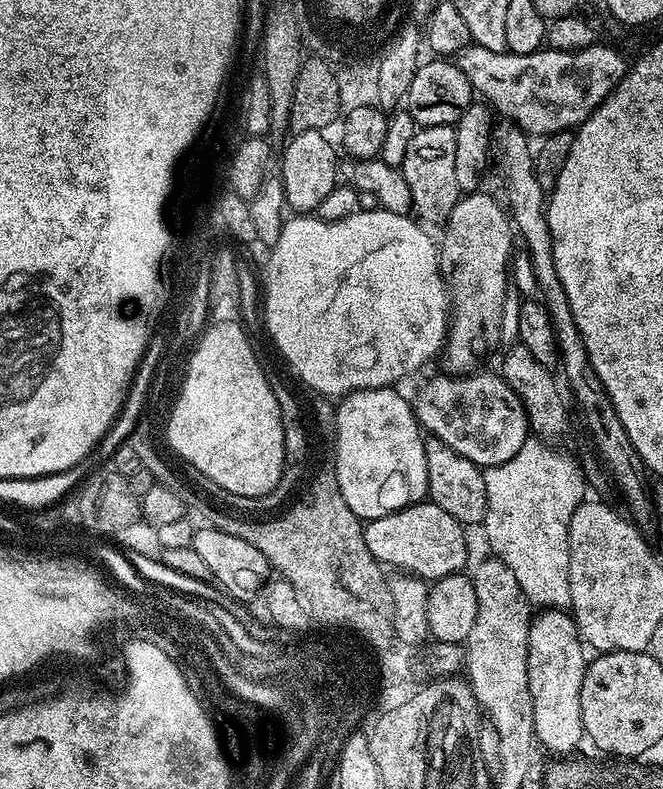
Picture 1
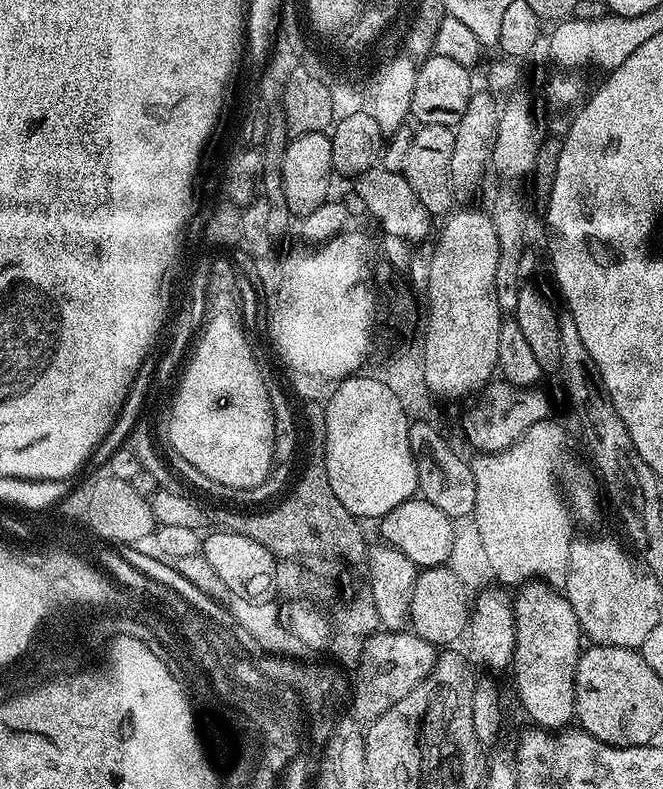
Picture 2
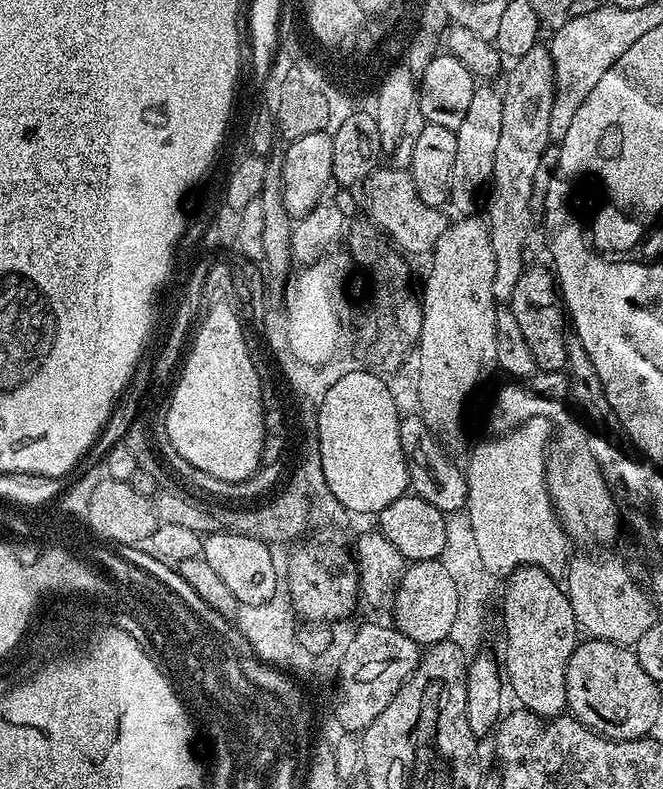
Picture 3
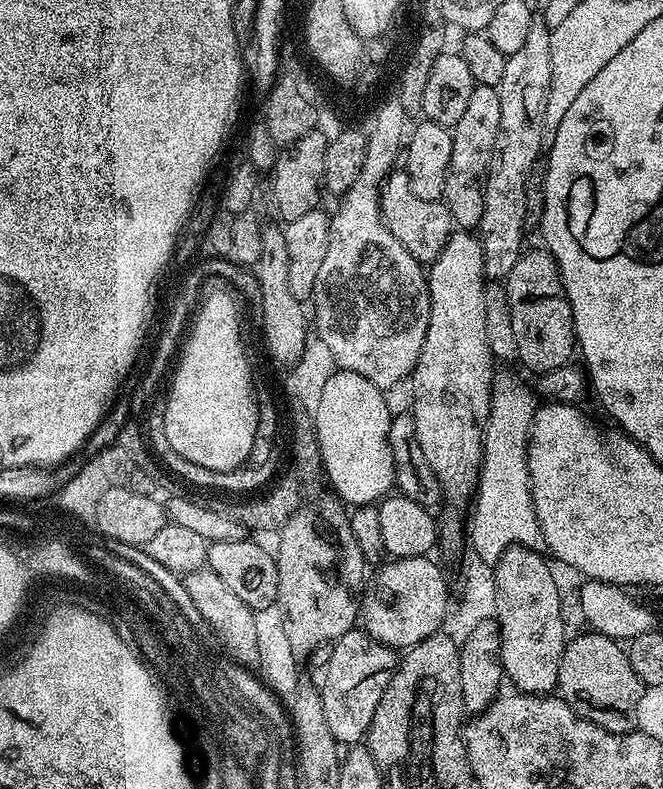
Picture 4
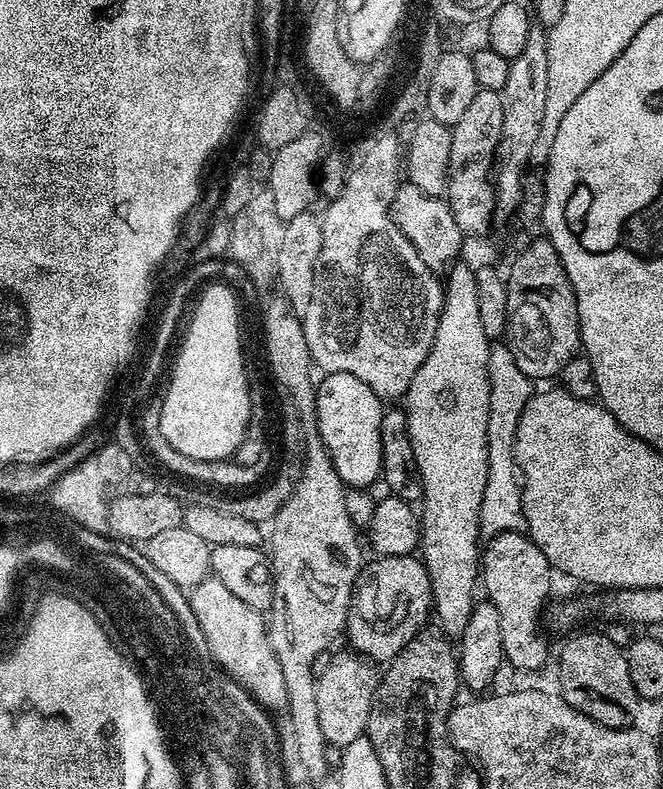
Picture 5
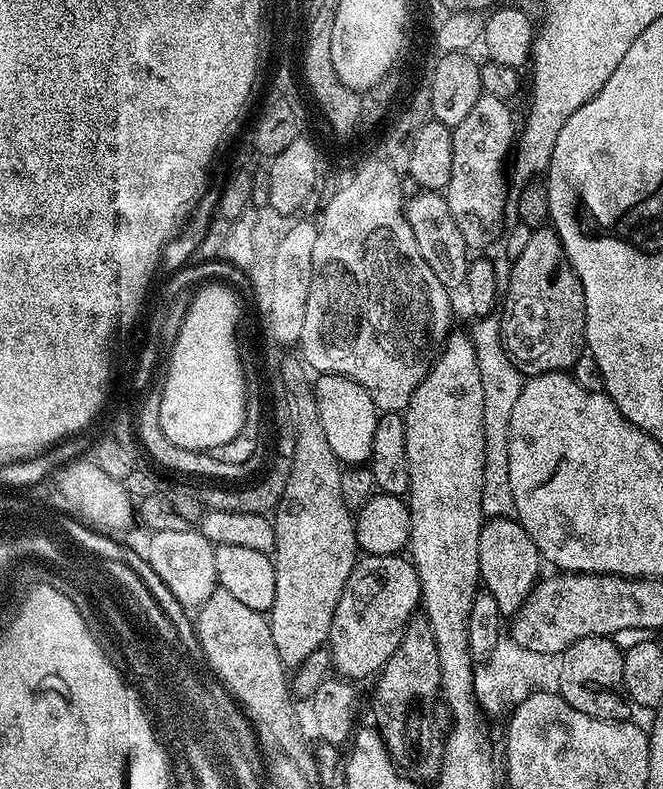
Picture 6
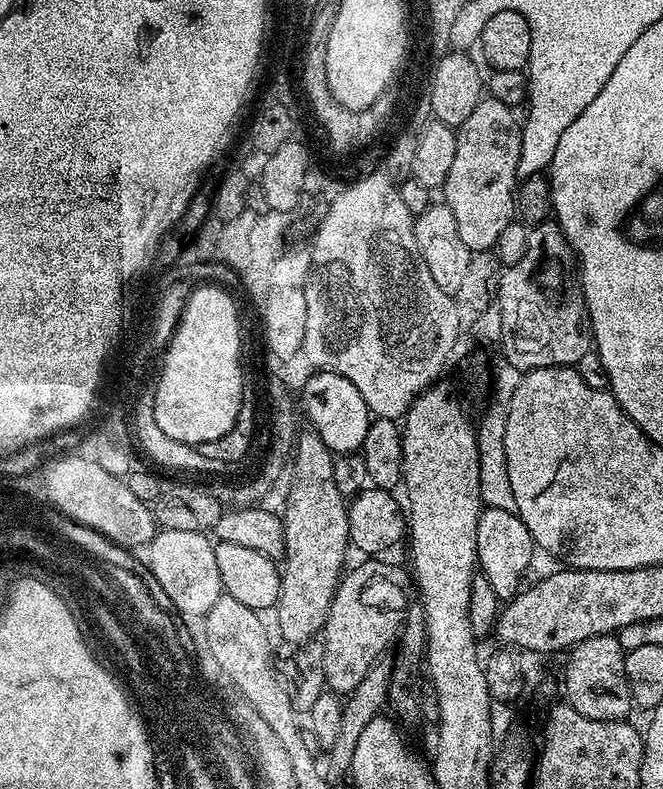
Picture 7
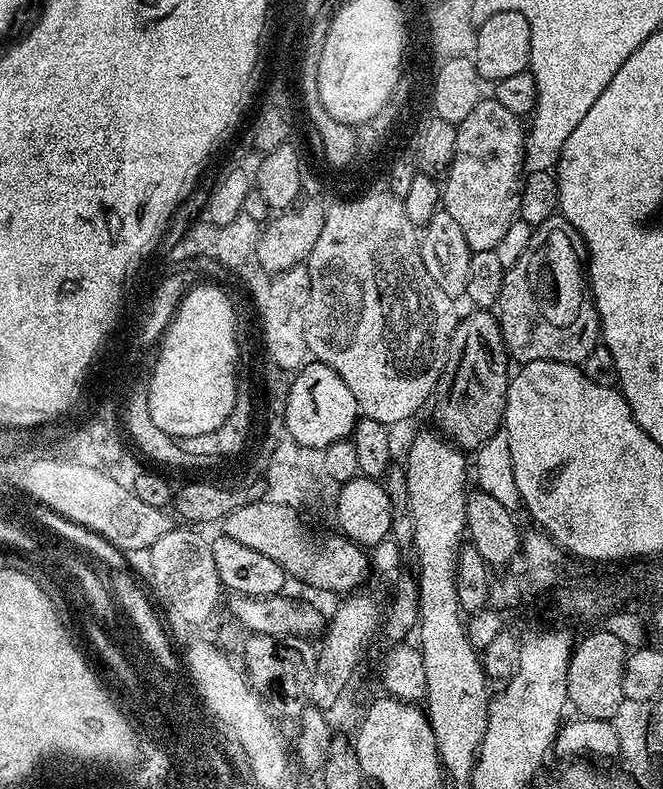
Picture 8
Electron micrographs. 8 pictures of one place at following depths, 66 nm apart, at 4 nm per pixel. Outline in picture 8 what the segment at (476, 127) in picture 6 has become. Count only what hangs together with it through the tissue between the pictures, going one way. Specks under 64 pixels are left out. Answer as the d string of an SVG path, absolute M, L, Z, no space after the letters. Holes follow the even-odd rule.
M481 98L478 106L474 106L474 110L470 110L470 114L466 114L466 118L461 124L456 125L456 145L454 146L454 158L452 165L448 167L446 175L442 180L442 208L443 211L450 214L450 218L458 221L458 226L462 229L462 235L466 238L466 242L472 248L473 252L490 252L493 251L500 242L509 239L512 223L517 223L520 210L520 188L522 177L525 175L524 158L526 155L526 128L521 117L515 116L510 110L506 110L506 106L502 106L502 102L498 102L494 98Z

